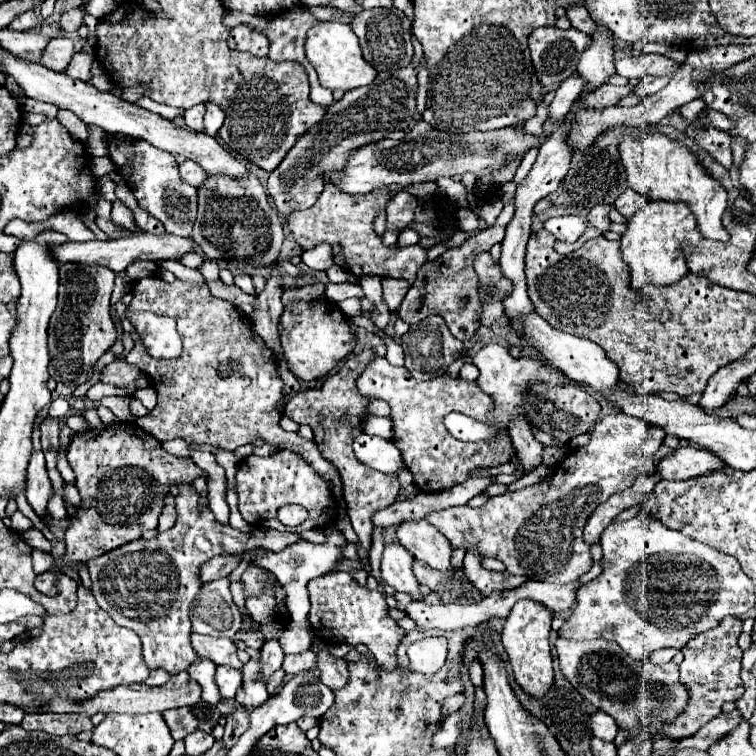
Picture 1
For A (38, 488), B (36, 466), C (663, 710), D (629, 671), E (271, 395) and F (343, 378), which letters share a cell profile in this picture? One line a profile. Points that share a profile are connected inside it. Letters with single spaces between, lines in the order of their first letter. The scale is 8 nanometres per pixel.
A B
C D
E
F

